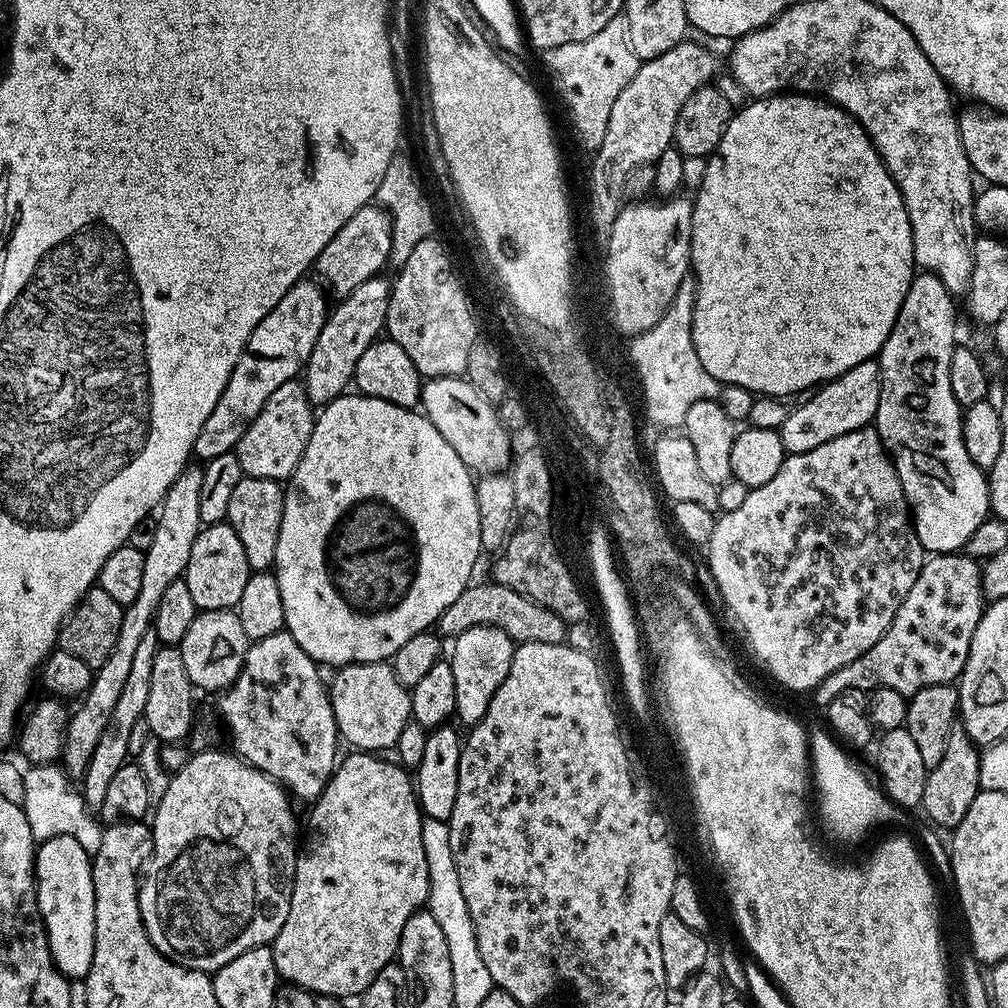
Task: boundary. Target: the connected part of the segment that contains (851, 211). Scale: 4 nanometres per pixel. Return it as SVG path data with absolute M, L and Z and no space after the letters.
M777 94L753 99L744 109L737 111L732 121L726 126L726 134L722 134L722 142L718 142L715 152L707 157L705 166L705 177L699 187L695 189L692 200L692 237L690 238L690 254L692 263L690 265L691 275L696 278L696 301L694 302L694 318L692 319L692 337L694 338L694 350L698 350L698 362L706 366L706 374L710 374L721 385L733 384L750 390L756 396L783 396L785 398L795 397L795 392L807 393L817 386L823 386L830 380L838 379L846 374L854 366L862 362L879 357L880 348L886 342L894 322L898 318L898 310L902 310L902 302L910 290L910 282L914 275L914 261L912 258L912 227L910 218L906 214L906 206L894 178L888 173L888 167L884 159L878 154L873 146L872 140L866 134L863 126L855 120L849 112L843 112L840 107L815 94Z

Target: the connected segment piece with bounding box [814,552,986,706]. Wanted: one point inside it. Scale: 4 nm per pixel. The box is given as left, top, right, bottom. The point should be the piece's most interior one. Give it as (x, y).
(927, 643)

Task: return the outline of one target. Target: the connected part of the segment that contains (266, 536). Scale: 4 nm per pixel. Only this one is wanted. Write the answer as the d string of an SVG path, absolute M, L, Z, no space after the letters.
M245 475L238 486L234 486L226 523L232 527L234 534L238 534L238 542L242 542L242 551L246 553L246 562L252 572L266 572L275 565L283 509L284 488L279 480Z

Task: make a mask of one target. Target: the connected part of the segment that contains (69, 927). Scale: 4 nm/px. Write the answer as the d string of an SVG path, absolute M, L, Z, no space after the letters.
M72 837L42 841L36 849L36 910L44 921L56 969L69 978L87 976L94 958L92 862Z

